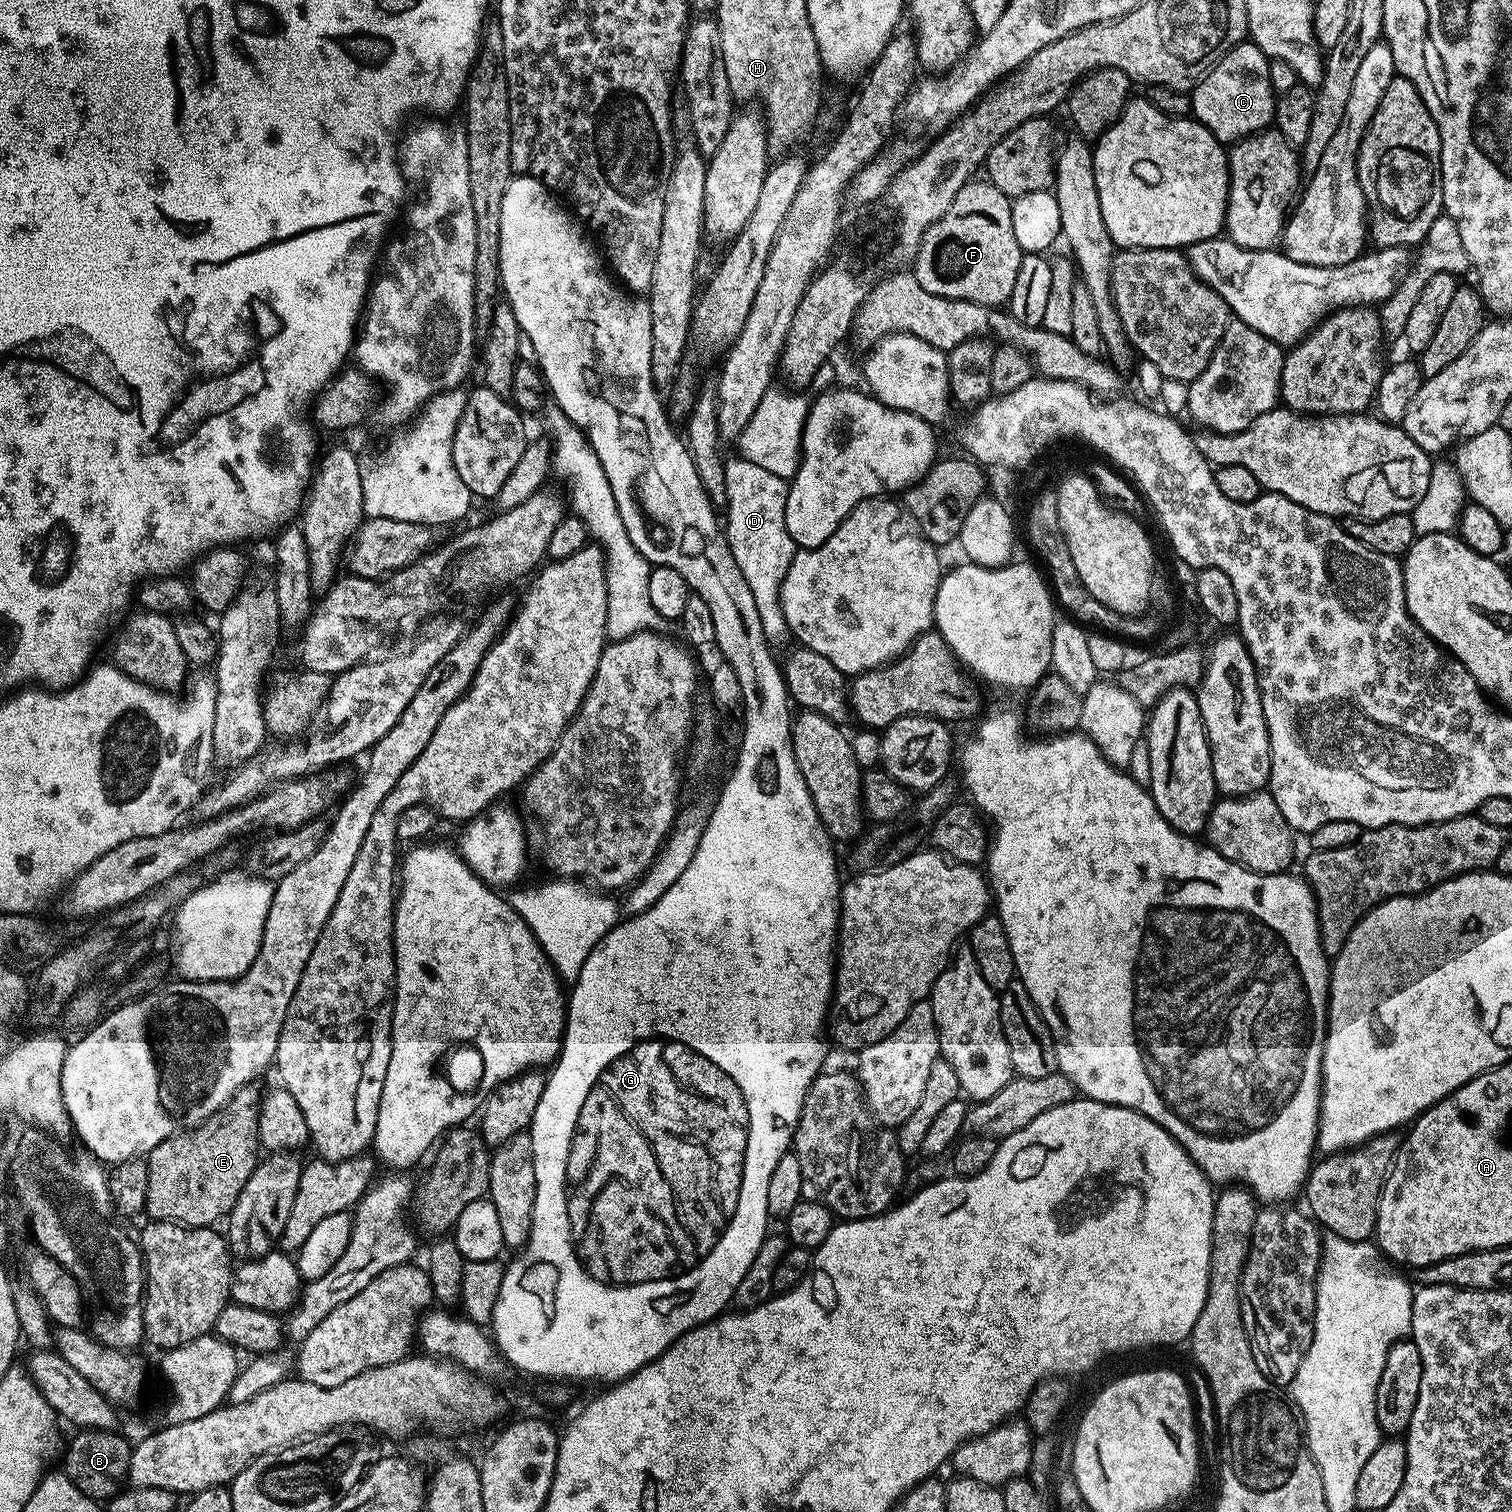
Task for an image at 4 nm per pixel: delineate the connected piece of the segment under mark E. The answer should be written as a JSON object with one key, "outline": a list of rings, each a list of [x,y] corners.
{"outline":[[[256,1082],[242,1085],[234,1094],[234,1098],[230,1098],[228,1105],[222,1111],[213,1114],[199,1131],[177,1132],[175,1136],[166,1138],[158,1146],[154,1146],[154,1150],[148,1153],[148,1177],[143,1211],[148,1214],[149,1221],[182,1224],[185,1228],[207,1228],[215,1225],[215,1220],[223,1221],[227,1217],[242,1195],[242,1186],[246,1186],[250,1174],[254,1174],[257,1164],[262,1159],[258,1134],[262,1088],[258,1085]]]}

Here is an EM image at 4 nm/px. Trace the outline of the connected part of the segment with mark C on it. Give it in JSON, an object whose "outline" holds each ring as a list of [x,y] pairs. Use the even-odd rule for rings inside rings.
{"outline":[[[1244,43],[1233,47],[1223,57],[1225,60],[1216,69],[1213,67],[1199,81],[1198,87],[1195,89],[1195,92],[1197,91],[1196,104],[1200,107],[1201,118],[1210,127],[1216,128],[1216,132],[1220,136],[1243,138],[1267,129],[1271,125],[1268,123],[1271,120],[1273,123],[1274,120],[1274,100],[1272,104],[1274,89],[1269,80],[1270,60],[1255,44]]]}

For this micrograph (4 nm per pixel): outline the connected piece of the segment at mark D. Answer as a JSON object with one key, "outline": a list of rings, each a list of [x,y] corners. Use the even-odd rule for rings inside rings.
{"outline":[[[741,458],[729,459],[724,466],[726,486],[722,496],[728,499],[726,539],[734,554],[734,562],[746,578],[746,586],[754,593],[762,630],[770,642],[789,635],[788,623],[780,605],[780,587],[796,557],[798,546],[786,530],[786,498],[789,481],[770,473],[765,467]]]}

